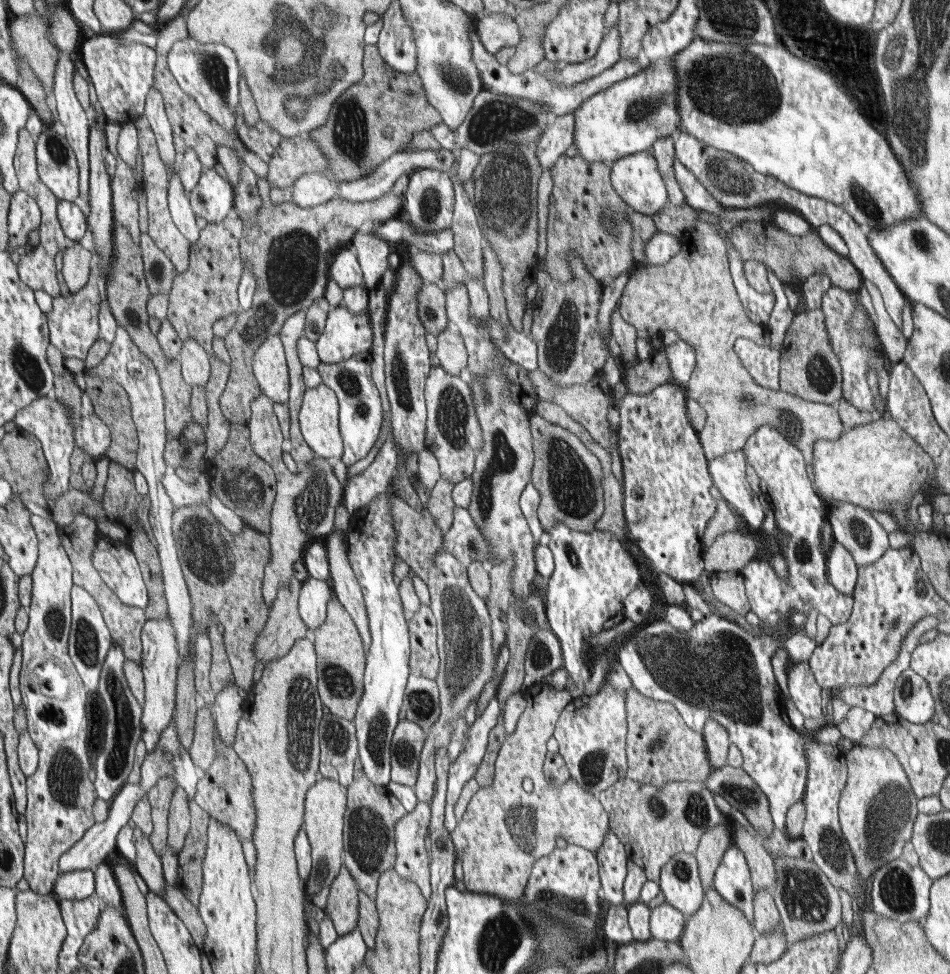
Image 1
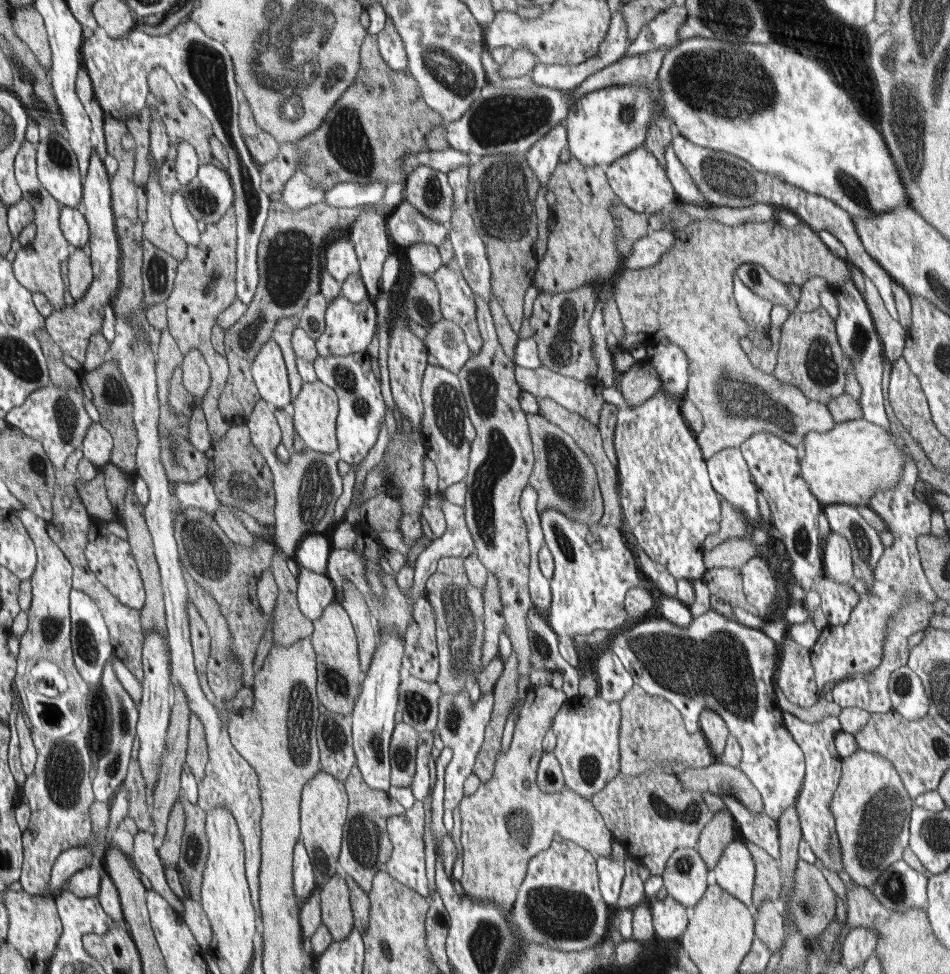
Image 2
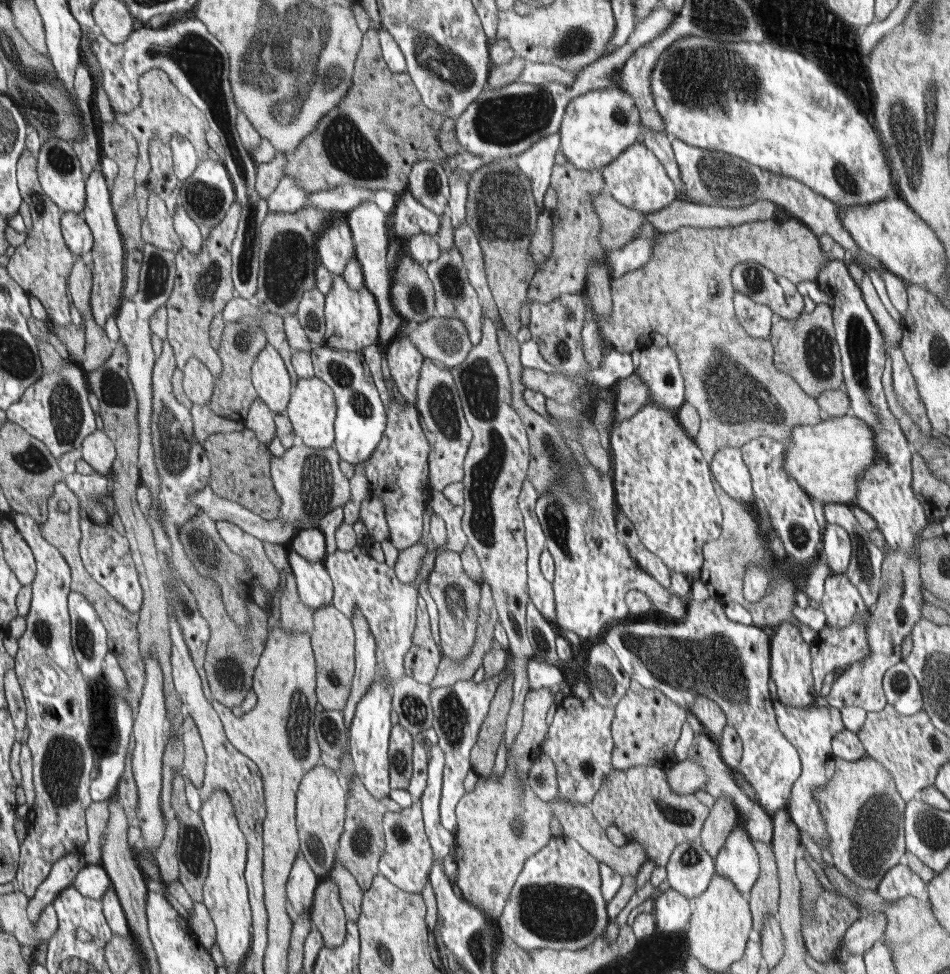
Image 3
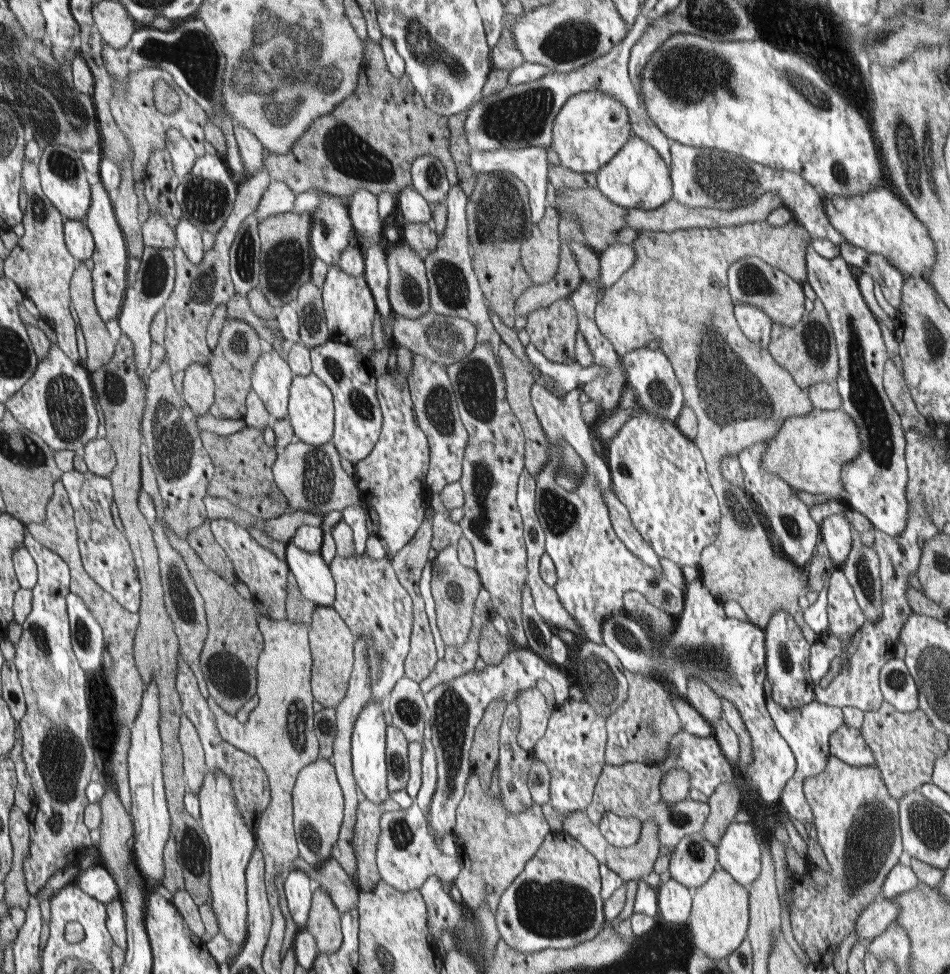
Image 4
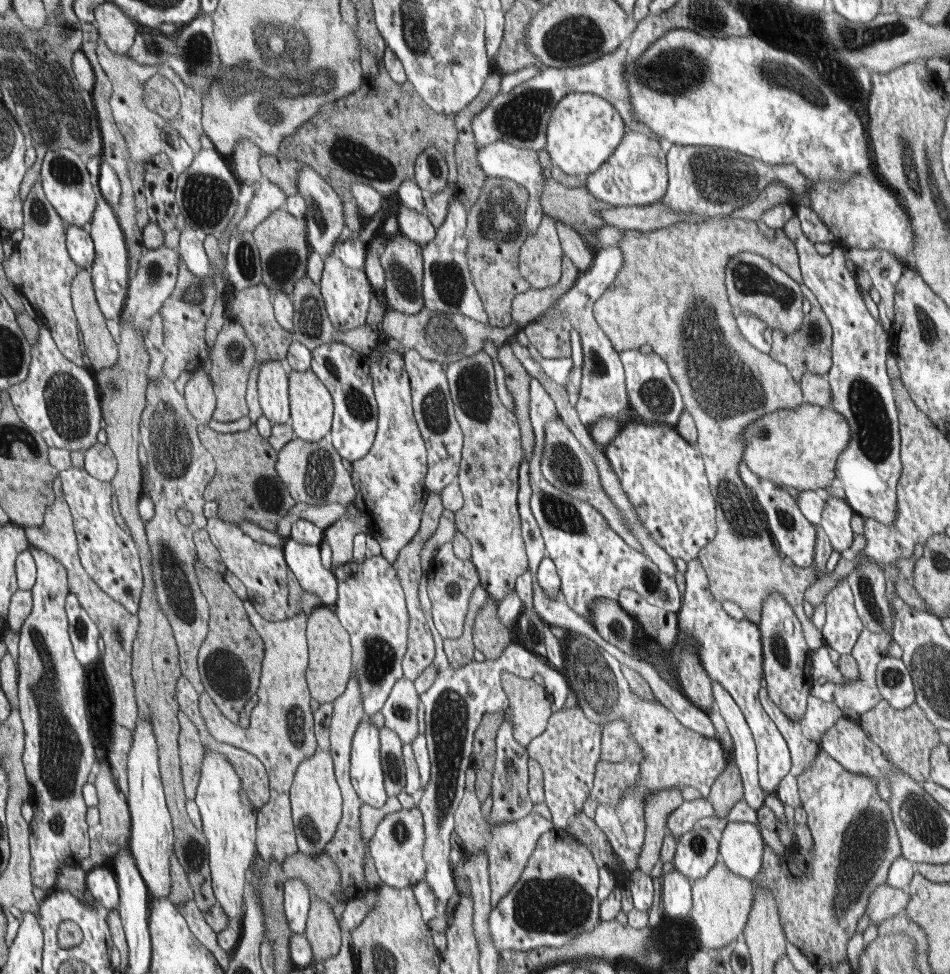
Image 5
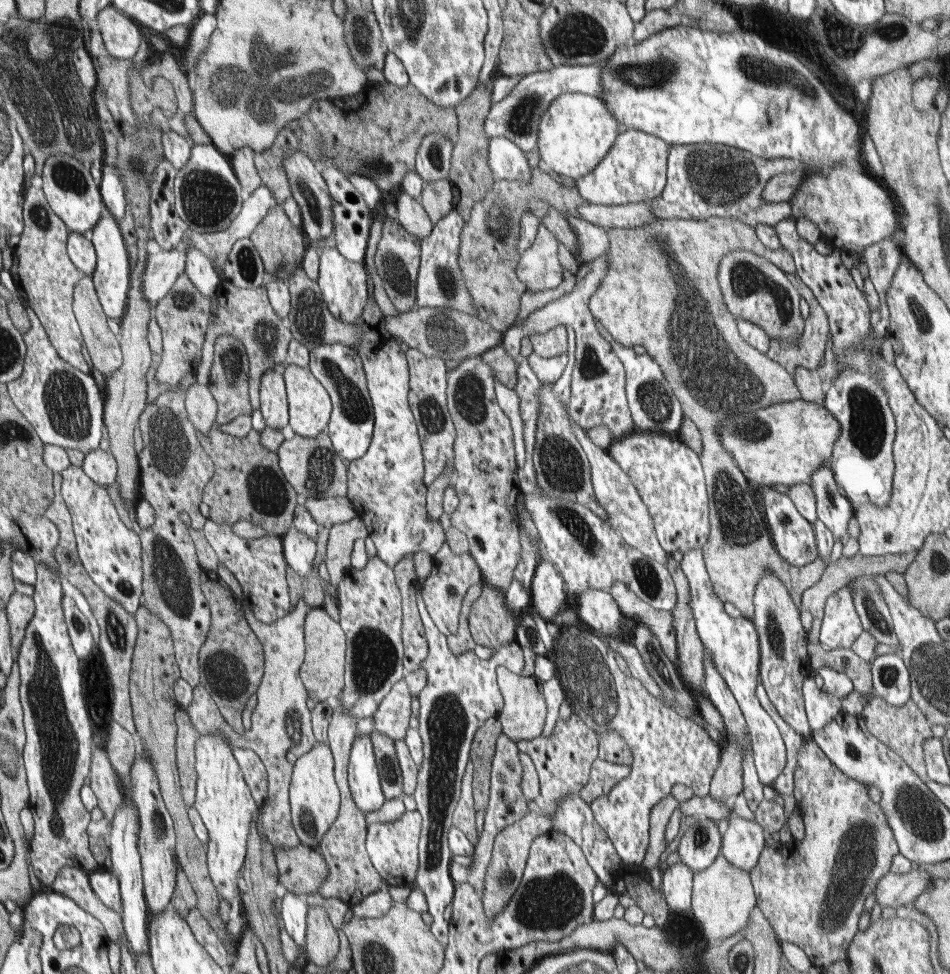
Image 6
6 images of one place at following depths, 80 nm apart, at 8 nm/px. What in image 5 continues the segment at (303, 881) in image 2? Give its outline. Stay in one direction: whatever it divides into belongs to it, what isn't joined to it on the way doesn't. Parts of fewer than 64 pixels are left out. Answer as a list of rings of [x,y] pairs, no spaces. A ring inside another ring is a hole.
[[[300,878],[284,882],[284,910],[292,934],[305,932],[312,897]]]

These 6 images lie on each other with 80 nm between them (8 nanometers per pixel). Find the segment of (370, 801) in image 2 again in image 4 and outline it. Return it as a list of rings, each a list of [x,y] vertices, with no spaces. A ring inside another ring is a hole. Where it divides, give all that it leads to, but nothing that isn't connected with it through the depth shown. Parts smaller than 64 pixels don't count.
[[[362,797],[358,804],[356,826],[353,830],[353,849],[357,860],[358,888],[361,895],[374,890],[381,880],[376,860],[376,841],[381,831],[379,822],[382,814],[399,809],[401,807],[390,798],[382,804],[374,804]]]

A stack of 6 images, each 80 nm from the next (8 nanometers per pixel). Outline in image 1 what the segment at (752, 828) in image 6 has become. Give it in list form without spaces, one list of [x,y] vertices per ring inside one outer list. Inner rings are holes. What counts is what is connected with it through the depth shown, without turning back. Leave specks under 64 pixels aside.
[[[737,846],[728,847],[724,853],[714,874],[713,886],[728,904],[739,908],[753,925],[752,876],[744,853]]]

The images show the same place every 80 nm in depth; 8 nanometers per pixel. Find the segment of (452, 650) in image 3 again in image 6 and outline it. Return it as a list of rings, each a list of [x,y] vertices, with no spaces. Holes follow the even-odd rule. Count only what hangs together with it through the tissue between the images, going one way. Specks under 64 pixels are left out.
[[[444,542],[435,555],[433,555],[434,564],[431,571],[426,576],[426,582],[421,587],[427,611],[434,620],[434,624],[442,634],[454,635],[459,627],[459,616],[461,613],[462,603],[466,596],[467,590],[475,584],[482,584],[481,570],[476,564],[474,557],[466,552],[456,554],[452,552],[449,545]]]

